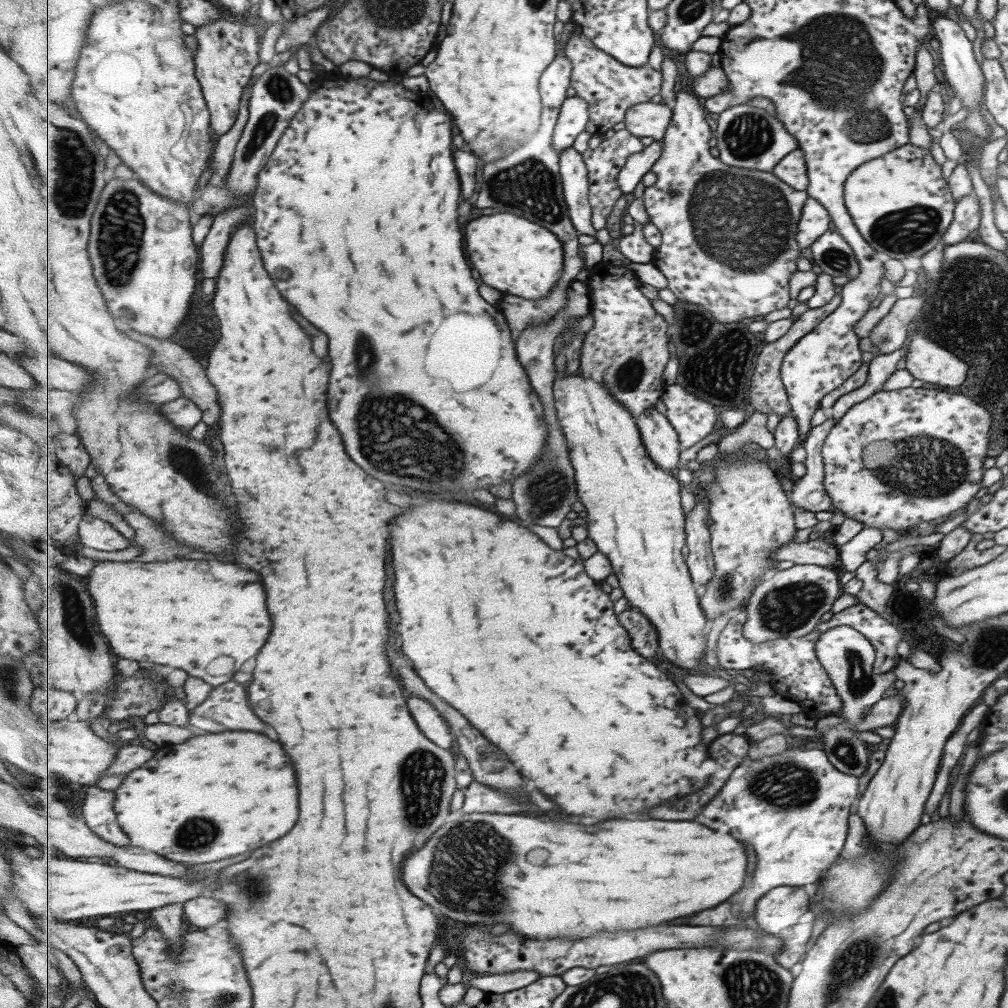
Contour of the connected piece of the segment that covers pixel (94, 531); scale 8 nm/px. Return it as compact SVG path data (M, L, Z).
M89 512L84 515L84 520L81 521L80 539L83 545L105 552L125 550L131 545L130 539L110 522L97 518Z

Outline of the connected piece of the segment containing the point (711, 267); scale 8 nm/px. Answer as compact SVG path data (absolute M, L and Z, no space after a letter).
M679 91L676 95L676 103L672 107L674 110L673 118L664 138L663 154L652 168L652 172L657 175L658 179L653 186L646 187L643 194L650 222L660 227L662 234L661 246L659 249L654 250L652 263L668 278L668 287L677 295L679 300L704 306L709 312L713 313L713 316L719 322L737 322L743 320L743 318L765 316L765 314L771 314L775 310L787 308L791 293L791 277L797 271L797 260L806 255L806 251L801 248L797 237L805 201L807 200L807 191L797 190L796 187L789 186L789 183L783 182L770 170L740 169L729 166L719 157L713 156L711 149L715 146L711 138L713 138L714 131L711 130L711 126L705 120L706 109L703 106L703 99L693 91L690 93Z

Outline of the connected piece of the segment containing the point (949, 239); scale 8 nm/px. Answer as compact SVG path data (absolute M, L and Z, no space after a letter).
M973 192L963 195L954 203L952 221L942 234L942 244L950 245L961 242L973 230L978 228L980 206Z

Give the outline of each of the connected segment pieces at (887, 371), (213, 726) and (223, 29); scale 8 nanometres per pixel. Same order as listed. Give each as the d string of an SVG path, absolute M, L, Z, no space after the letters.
M903 346L903 349L894 350L891 354L874 357L867 365L868 371L864 383L859 385L859 388L839 396L830 407L829 412L835 422L837 422L838 418L841 418L849 408L869 398L869 396L875 394L875 392L880 392L883 383L895 372L897 362L905 358L905 354L907 354L907 346Z
M235 680L215 687L203 702L192 710L190 718L193 726L207 732L265 732L265 724L249 708L245 686Z
M219 19L212 23L196 27L194 37L198 48L196 59L196 77L202 84L204 97L213 115L213 132L218 136L227 134L237 122L243 90L255 66L260 63L260 46L262 37L253 24L241 19Z

